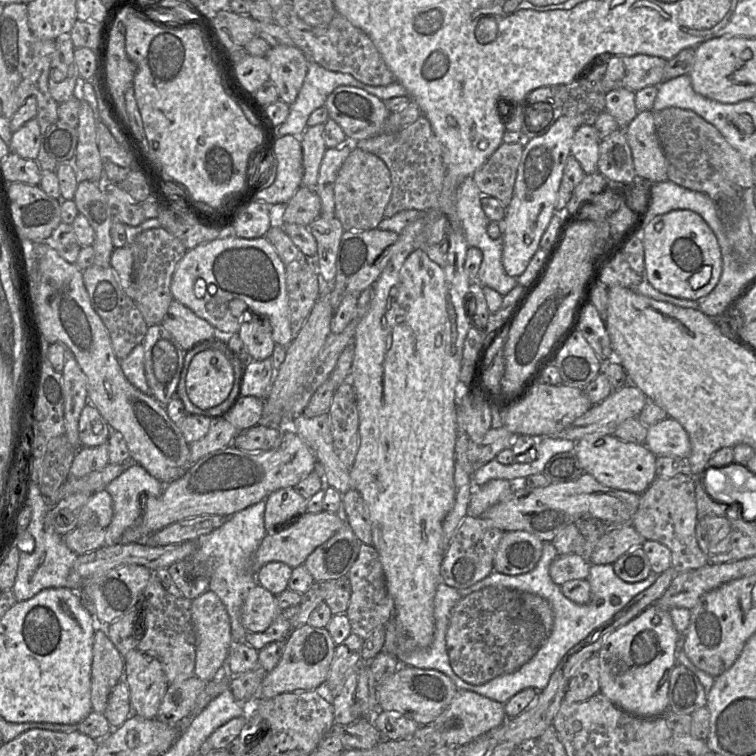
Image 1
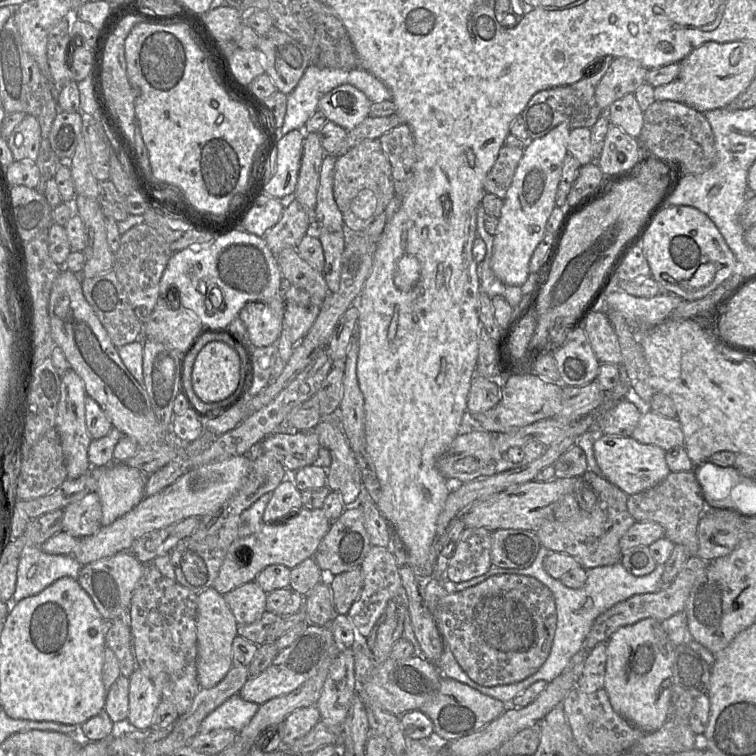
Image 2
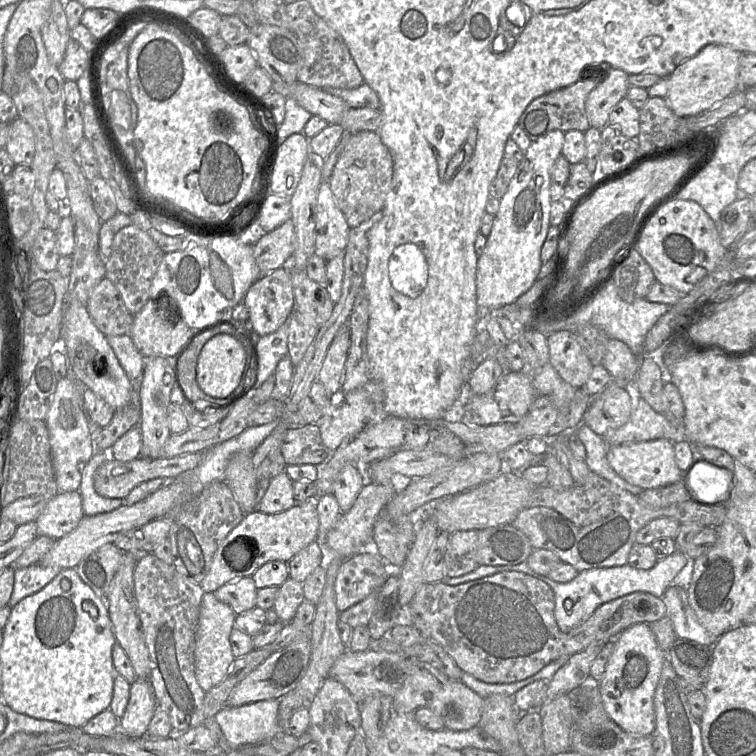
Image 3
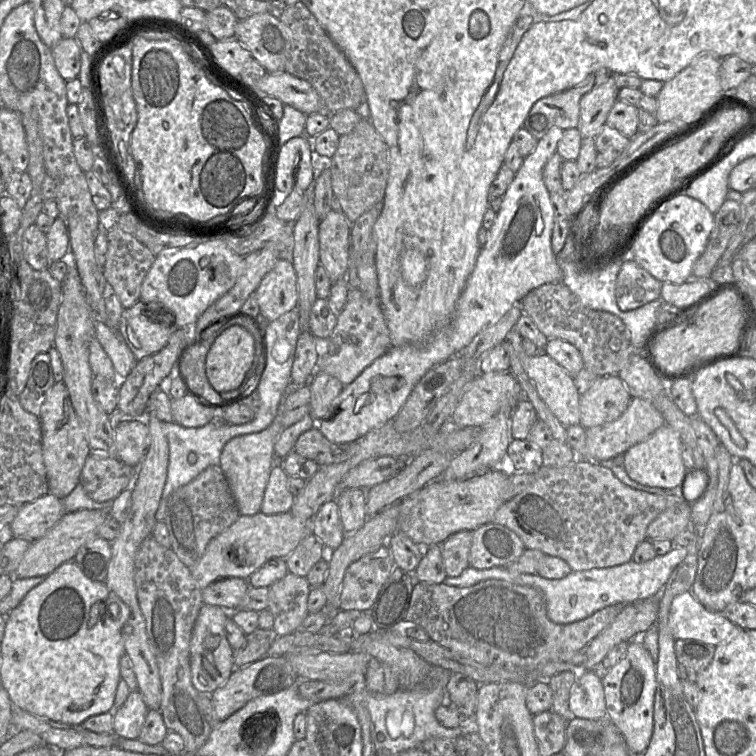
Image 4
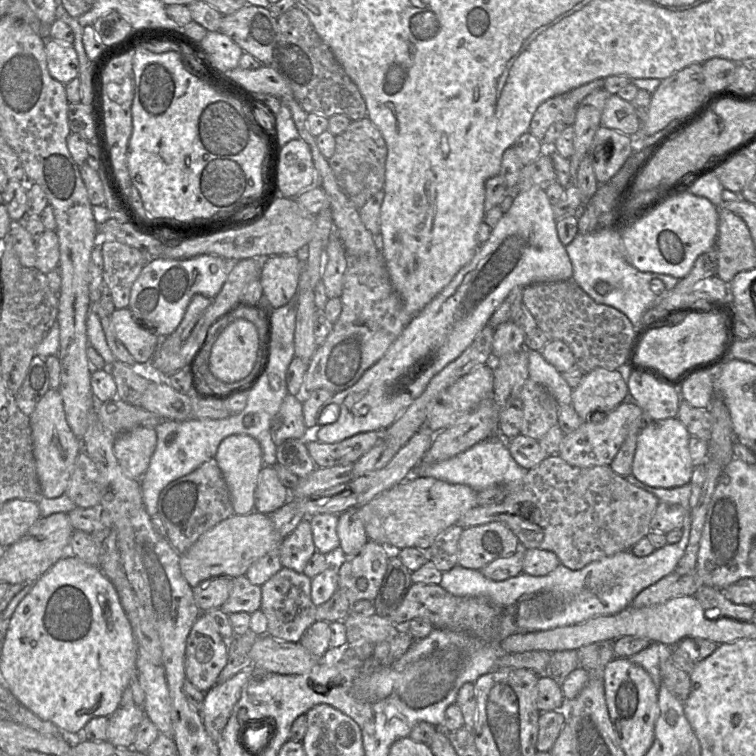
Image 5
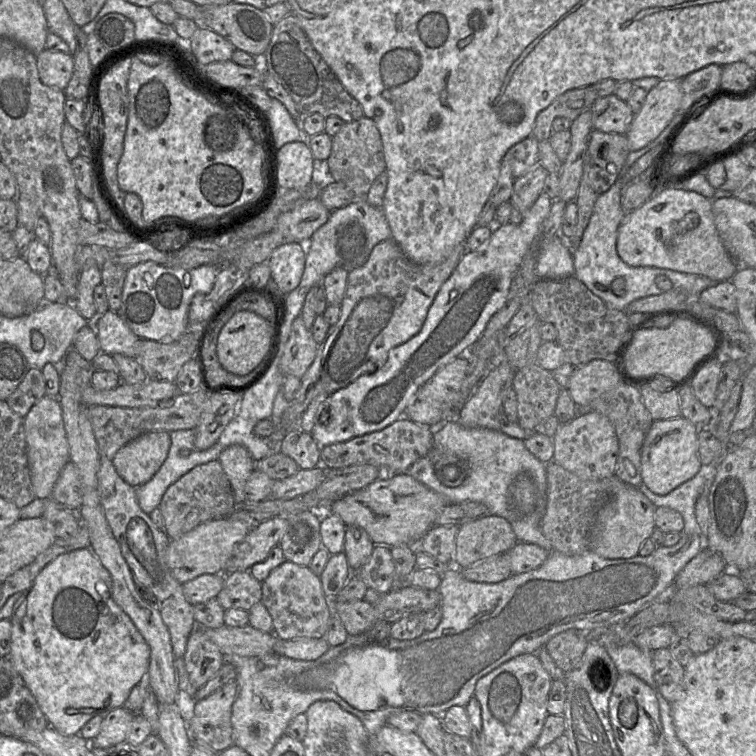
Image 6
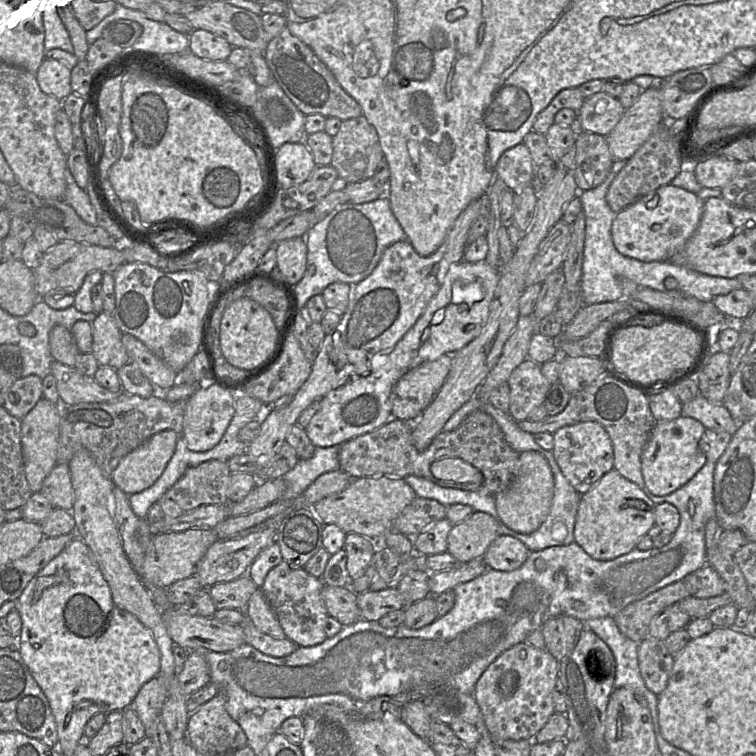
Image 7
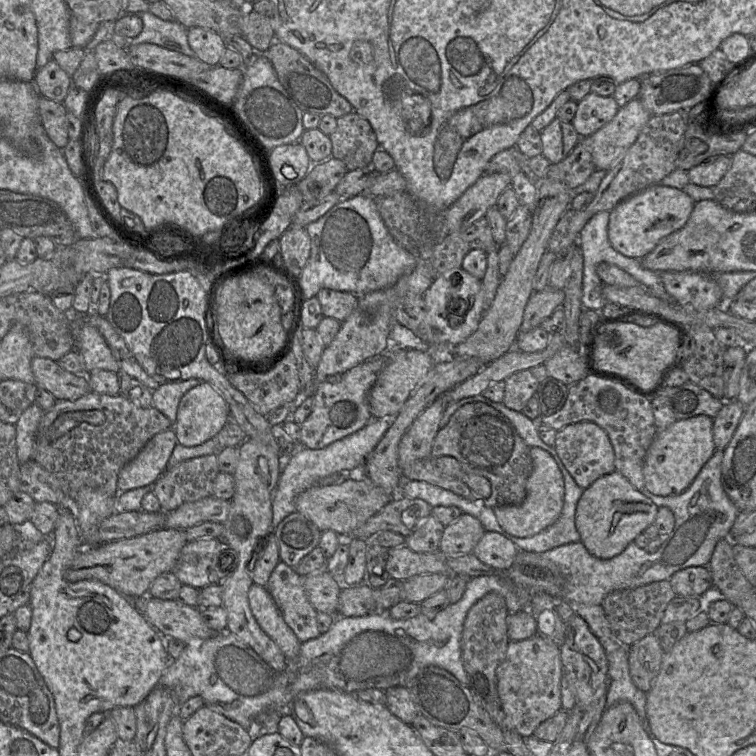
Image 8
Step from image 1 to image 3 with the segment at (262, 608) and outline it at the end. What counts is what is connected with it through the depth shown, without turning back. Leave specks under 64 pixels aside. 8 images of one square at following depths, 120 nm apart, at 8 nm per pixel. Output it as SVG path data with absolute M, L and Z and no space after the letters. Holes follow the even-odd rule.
M244 577L224 584L213 593L239 615L256 607L257 590L252 577Z

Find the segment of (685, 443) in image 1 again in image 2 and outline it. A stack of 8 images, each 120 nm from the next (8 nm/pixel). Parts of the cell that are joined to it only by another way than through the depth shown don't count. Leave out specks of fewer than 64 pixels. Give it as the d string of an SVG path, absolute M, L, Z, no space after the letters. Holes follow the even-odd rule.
M643 409L631 437L642 444L656 445L665 451L684 446L684 434L677 418L667 418Z

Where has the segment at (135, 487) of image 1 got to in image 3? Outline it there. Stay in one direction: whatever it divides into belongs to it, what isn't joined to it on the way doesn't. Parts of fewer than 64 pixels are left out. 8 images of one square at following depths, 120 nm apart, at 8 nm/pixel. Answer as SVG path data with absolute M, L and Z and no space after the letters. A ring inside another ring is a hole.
M95 451L83 469L78 492L82 498L84 516L111 512L124 505L124 499L102 497L94 489L93 476L95 471L101 464L110 459L113 459L113 456L110 455L109 451Z

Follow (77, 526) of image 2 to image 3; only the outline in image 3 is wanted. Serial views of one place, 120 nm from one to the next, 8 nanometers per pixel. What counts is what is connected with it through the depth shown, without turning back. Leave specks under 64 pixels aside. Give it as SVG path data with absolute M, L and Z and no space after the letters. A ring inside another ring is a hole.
M77 491L57 493L36 519L39 536L58 540L71 533L84 517L82 498Z

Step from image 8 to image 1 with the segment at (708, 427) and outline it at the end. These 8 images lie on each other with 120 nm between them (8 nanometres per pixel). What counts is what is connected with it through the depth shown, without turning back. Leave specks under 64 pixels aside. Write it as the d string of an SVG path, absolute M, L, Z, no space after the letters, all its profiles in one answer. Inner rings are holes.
M589 434L576 442L574 451L584 472L610 488L642 494L657 477L657 456L645 445L625 442L615 435Z

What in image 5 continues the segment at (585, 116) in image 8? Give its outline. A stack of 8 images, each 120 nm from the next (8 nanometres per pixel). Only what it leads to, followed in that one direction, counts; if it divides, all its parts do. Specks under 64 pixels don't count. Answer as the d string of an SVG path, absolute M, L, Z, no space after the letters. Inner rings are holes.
M612 94L605 103L601 125L632 135L640 130L641 121L630 102L623 100L617 94Z

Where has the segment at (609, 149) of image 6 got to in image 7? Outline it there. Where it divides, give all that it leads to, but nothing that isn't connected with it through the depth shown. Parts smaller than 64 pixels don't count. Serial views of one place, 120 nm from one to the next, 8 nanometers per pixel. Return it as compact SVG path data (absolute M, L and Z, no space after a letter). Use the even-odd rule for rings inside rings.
M577 131L575 181L579 191L599 186L610 172L614 159L606 137L585 131Z

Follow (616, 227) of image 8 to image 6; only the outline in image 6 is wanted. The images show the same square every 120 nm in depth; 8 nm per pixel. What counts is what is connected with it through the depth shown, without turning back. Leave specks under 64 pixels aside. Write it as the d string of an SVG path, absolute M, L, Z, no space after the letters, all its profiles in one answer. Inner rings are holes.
M672 187L660 189L640 207L625 212L618 228L616 248L629 266L665 268L705 276L716 282L731 280L739 269L718 234L712 199Z

